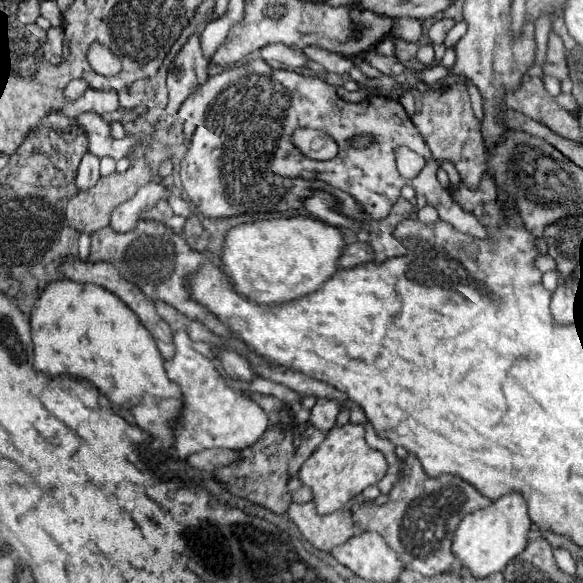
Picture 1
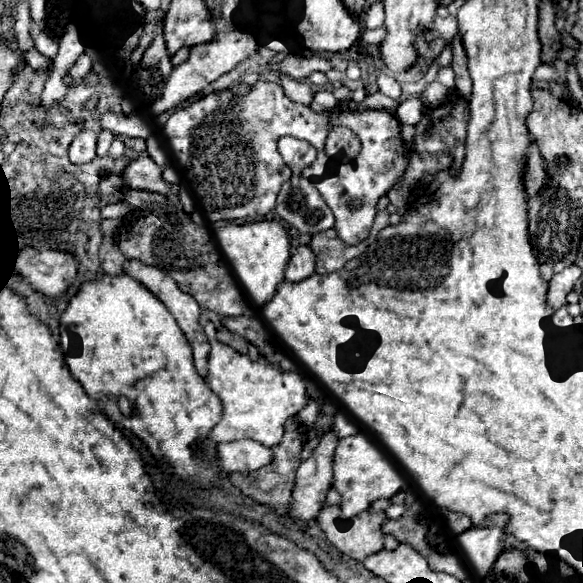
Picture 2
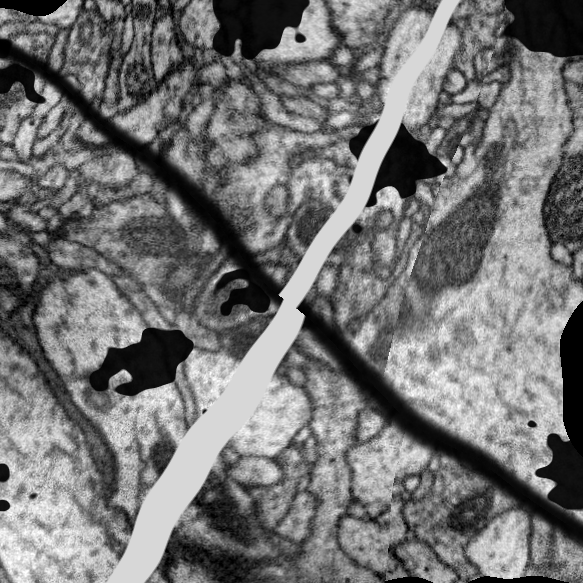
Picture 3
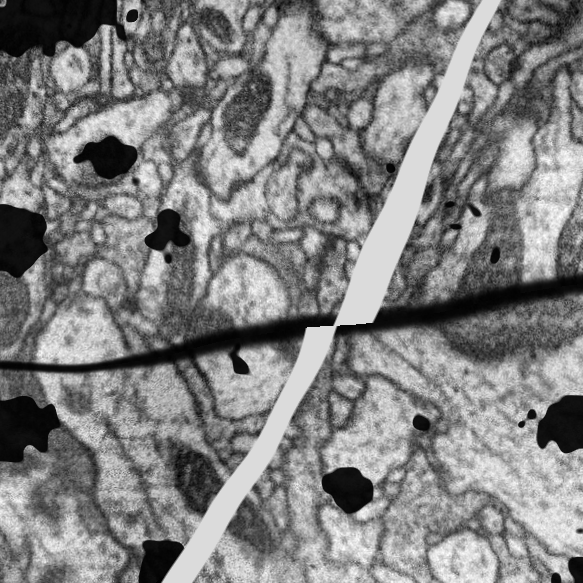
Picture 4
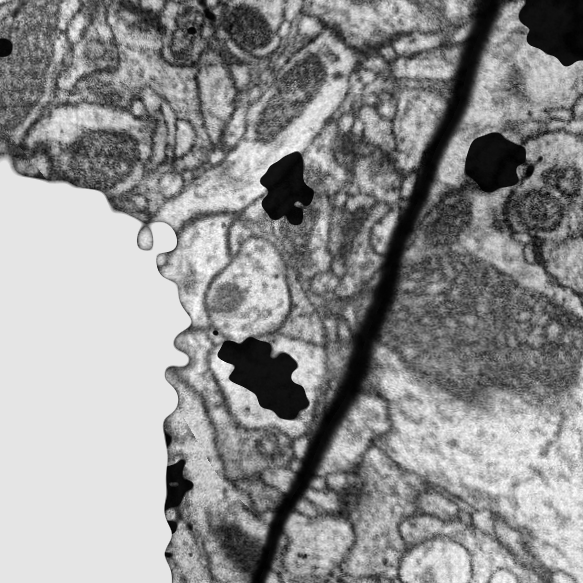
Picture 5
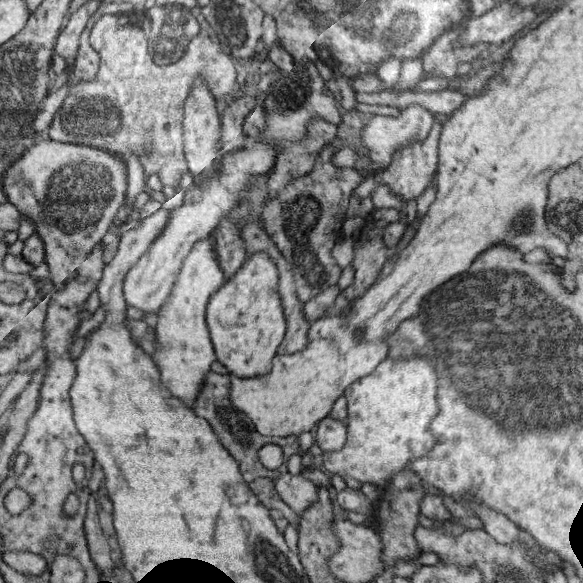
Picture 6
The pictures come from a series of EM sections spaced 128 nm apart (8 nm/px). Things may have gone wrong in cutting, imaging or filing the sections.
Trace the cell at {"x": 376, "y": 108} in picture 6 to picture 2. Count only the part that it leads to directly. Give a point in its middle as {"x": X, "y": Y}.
{"x": 410, "y": 1}

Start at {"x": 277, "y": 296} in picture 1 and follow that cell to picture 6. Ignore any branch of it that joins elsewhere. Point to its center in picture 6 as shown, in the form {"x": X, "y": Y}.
{"x": 245, "y": 321}

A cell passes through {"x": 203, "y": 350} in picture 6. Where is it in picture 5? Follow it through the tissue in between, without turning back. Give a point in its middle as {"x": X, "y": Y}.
{"x": 202, "y": 255}

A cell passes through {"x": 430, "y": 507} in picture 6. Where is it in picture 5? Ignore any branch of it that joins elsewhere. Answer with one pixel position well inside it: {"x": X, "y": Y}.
{"x": 443, "y": 509}

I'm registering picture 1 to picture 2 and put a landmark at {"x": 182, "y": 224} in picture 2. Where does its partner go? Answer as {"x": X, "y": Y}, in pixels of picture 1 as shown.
{"x": 176, "y": 250}

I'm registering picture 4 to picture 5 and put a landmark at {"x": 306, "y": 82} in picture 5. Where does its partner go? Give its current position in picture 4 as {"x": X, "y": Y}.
{"x": 268, "y": 92}

